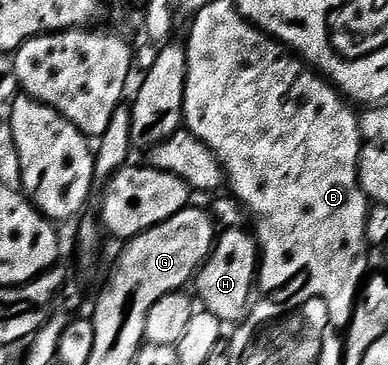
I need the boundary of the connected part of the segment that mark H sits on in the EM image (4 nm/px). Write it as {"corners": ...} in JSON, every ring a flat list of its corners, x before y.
{"corners":[[245,227,228,228,217,233,214,249,209,259,198,269,196,285,197,299,202,299,201,307,205,311,216,314,223,325,234,326,245,320,247,311,256,292,260,249,253,235,246,233]]}

